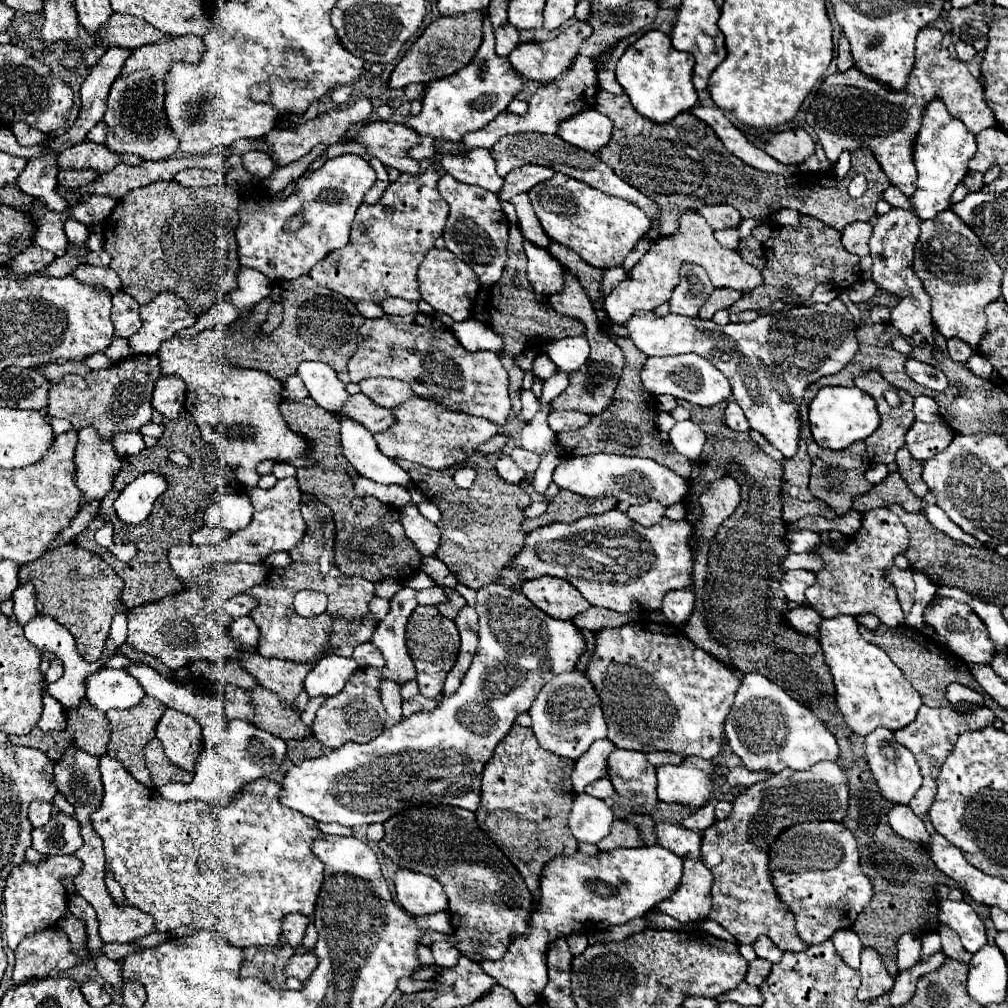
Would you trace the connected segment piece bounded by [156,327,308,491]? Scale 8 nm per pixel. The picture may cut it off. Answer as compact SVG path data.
M204 329L202 333L194 335L194 337L170 337L164 341L164 345L160 345L158 349L158 359L160 359L160 371L162 375L176 375L186 383L186 411L194 417L202 439L206 443L210 443L220 461L230 467L234 471L234 477L250 491L256 487L258 483L258 473L256 473L256 465L264 459L298 459L298 457L306 457L308 455L308 441L304 441L304 437L292 433L288 429L288 425L284 425L284 419L280 417L280 389L282 383L276 381L272 375L258 371L258 369L244 369L244 367L232 367L226 365L220 355L214 353L216 347L216 331L212 329Z

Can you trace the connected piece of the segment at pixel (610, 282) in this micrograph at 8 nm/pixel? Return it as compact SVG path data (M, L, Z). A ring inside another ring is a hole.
M614 267L614 269L608 269L604 273L604 287L602 287L602 299L626 277L626 271L622 267Z

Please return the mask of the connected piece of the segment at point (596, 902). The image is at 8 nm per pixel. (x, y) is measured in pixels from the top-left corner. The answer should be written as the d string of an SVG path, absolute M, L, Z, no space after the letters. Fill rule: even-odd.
M656 845L656 847L636 847L636 849L614 849L614 851L598 851L598 855L588 857L580 851L572 855L558 855L540 873L540 899L532 903L532 913L528 919L528 931L508 945L508 953L500 961L481 961L479 965L488 973L494 975L494 979L514 993L516 1001L522 1007L528 1007L536 1001L540 1001L540 993L544 991L544 985L548 983L548 971L546 971L546 951L548 945L554 943L560 937L566 937L570 933L582 933L590 929L606 929L612 925L628 923L636 917L642 917L650 913L650 909L658 903L668 899L676 887L680 885L682 877L682 857L676 853Z

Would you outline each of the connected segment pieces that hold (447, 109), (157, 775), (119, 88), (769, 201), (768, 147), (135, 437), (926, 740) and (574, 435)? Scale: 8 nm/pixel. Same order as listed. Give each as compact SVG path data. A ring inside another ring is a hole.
M484 19L484 39L474 59L460 71L426 85L422 111L420 115L408 121L408 125L422 137L422 143L412 149L412 157L414 159L432 157L434 155L432 141L438 141L440 137L444 137L446 141L460 141L460 137L468 131L484 129L498 113L506 111L510 101L520 91L522 81L516 69L512 67L510 59L500 57L494 51L494 27L490 19Z
M152 739L146 749L144 749L144 755L146 755L146 767L150 769L152 773L152 781L156 787L160 785L166 785L170 781L180 781L180 783L190 783L192 781L192 773L188 771L182 771L178 769L176 765L172 765L172 761L164 755L164 747L158 739Z
M196 35L172 37L168 45L144 45L140 49L134 49L132 57L128 57L128 63L124 63L120 77L116 77L116 81L112 83L108 95L108 109L104 113L104 123L108 127L106 147L112 153L134 153L148 161L160 161L168 159L178 151L178 139L168 127L168 117L164 113L166 73L176 61L196 65L202 53L204 41Z
M598 91L594 107L614 121L612 141L604 149L600 149L600 159L610 169L614 169L618 177L622 177L640 193L658 203L660 217L656 219L658 223L650 225L646 233L648 239L676 233L676 217L680 209L696 211L700 205L716 203L734 205L740 211L742 219L770 217L772 213L790 207L802 215L816 217L828 227L842 231L854 221L870 221L876 211L876 203L890 187L890 179L866 147L858 147L852 151L852 167L844 179L836 179L836 175L830 175L828 171L816 171L814 175L798 173L798 179L794 175L780 177L758 171L728 153L718 135L708 125L704 125L704 121L688 111L676 115L668 123L656 123L640 115L632 107L626 93L612 95L608 91ZM858 173L866 177L868 189L860 199L852 199L848 195L848 183Z
M788 129L774 133L764 143L764 151L780 163L800 165L806 157L814 155L814 141L804 129Z
M118 433L112 439L112 447L120 457L126 457L126 455L140 453L144 449L144 441L140 433Z
M922 705L920 711L918 711L918 717L916 717L908 727L902 727L902 729L898 729L898 731L894 733L896 739L914 753L914 757L916 757L916 761L918 761L918 765L920 765L922 777L924 777L922 787L918 789L918 793L916 793L916 795L912 797L912 801L910 801L910 809L912 809L918 817L926 817L926 813L928 813L928 809L930 809L930 805L932 805L932 801L934 801L934 795L936 795L936 777L938 777L938 773L940 773L940 765L946 761L946 755L954 749L954 743L956 743L958 735L964 733L964 731L984 729L984 727L992 725L994 719L996 719L996 717L994 717L992 709L988 709L988 707L976 707L976 709L968 711L968 713L958 713L958 711L952 709L952 707L932 709L932 707Z
M614 337L614 343L622 349L624 353L624 371L620 377L620 383L614 391L614 401L598 415L592 415L590 423L580 427L578 431L568 431L558 435L558 443L564 449L564 457L586 457L592 453L614 453L614 455L628 455L628 457L648 457L658 461L660 465L672 469L680 477L688 477L690 473L690 461L676 453L674 445L664 441L660 437L660 431L654 423L654 413L656 409L656 397L650 395L640 381L640 369L646 363L646 355L636 349L636 345L630 339L624 337Z

